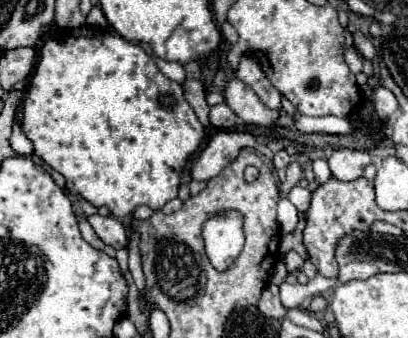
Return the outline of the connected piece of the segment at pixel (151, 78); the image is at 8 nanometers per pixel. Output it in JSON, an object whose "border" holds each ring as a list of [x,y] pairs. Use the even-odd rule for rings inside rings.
{"border":[[[79,28],[79,30],[73,30],[65,40],[55,40],[55,38],[47,38],[41,52],[39,52],[39,60],[37,60],[37,66],[35,66],[35,72],[33,72],[33,78],[31,78],[31,84],[25,92],[25,100],[23,100],[23,124],[21,124],[25,136],[33,142],[35,146],[35,154],[39,158],[43,158],[53,170],[61,172],[67,180],[65,188],[71,196],[83,196],[85,200],[89,200],[93,206],[107,206],[111,210],[111,214],[115,218],[123,218],[123,216],[129,216],[133,214],[133,210],[141,204],[149,206],[151,210],[159,210],[163,208],[165,202],[177,198],[177,188],[179,184],[183,182],[189,182],[189,176],[181,176],[181,168],[183,164],[187,162],[187,156],[193,154],[201,140],[203,140],[203,126],[201,122],[197,120],[193,108],[187,104],[185,96],[183,96],[183,88],[181,84],[165,78],[159,68],[155,66],[153,58],[137,44],[121,38],[119,34],[115,32],[93,32],[93,30],[87,30],[87,28]],[[169,94],[173,98],[173,106],[163,106],[161,104],[161,96]]]}

